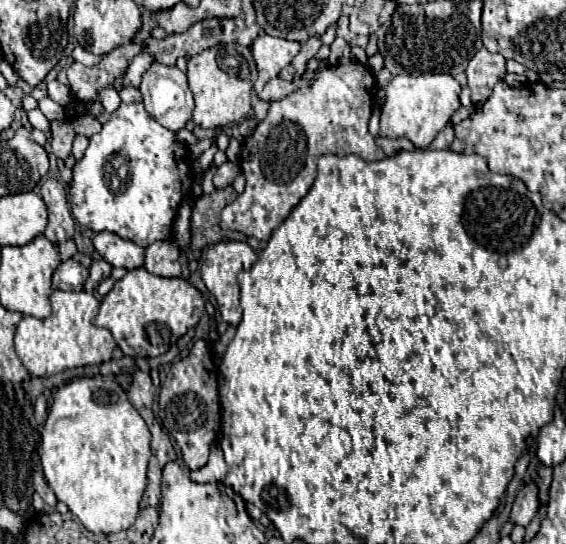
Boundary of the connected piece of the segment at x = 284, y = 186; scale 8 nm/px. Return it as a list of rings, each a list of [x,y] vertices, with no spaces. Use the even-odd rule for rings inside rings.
[[[357,61],[349,65],[329,65],[325,69],[305,71],[301,79],[313,79],[313,83],[271,103],[267,117],[251,135],[251,143],[243,143],[241,171],[247,185],[245,191],[223,209],[223,229],[269,241],[271,233],[287,219],[291,209],[313,185],[317,173],[315,161],[319,155],[359,155],[365,161],[379,161],[385,157],[367,129],[371,97],[377,87],[369,67]]]

